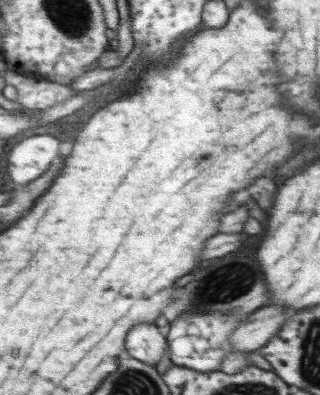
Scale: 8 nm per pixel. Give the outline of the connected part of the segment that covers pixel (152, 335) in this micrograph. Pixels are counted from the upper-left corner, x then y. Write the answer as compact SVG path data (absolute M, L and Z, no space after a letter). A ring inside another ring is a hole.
M137 325L133 327L133 333L129 333L129 341L127 341L127 349L133 357L137 357L139 361L148 362L149 365L160 366L161 363L167 363L169 361L169 351L167 347L170 347L167 341L167 335L161 335L162 327L157 325Z

